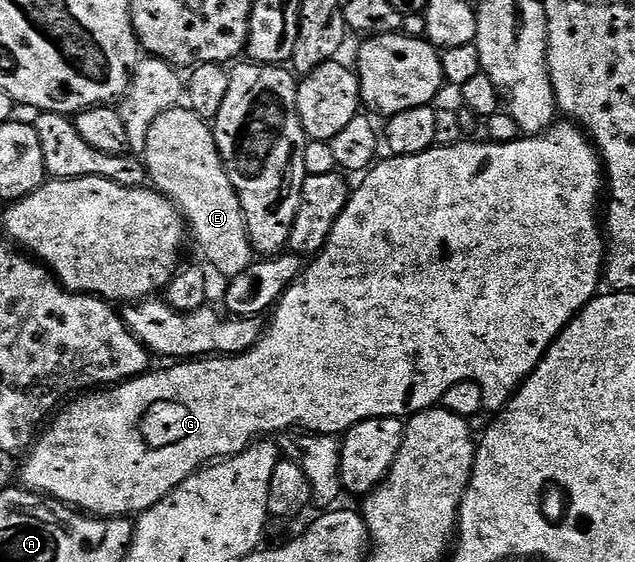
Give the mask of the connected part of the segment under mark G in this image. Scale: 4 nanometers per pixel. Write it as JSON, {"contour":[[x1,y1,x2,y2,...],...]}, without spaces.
{"contour":[[558,121,547,127,540,135,517,138,512,140,511,143,466,143,467,141,459,141,447,147,435,145,419,155,386,157,386,160,383,158,381,161,375,162,374,166,361,176,362,184,359,187,355,186,353,188,350,199,346,203,346,208,340,213,340,217,336,221,336,225,332,229,328,241,323,245,322,250,313,256,311,263,314,264,311,267,309,264,303,270,302,274,290,284,288,290,282,292,282,298,278,300,272,311,274,320,268,323,268,326,262,332,262,336,258,339,258,344,251,351,245,351,243,355,232,355,229,357,202,357,197,361,178,361,173,365,166,365,170,367,164,368,163,371,151,369,145,375,137,375,135,379,128,379,125,383,111,385,105,388,105,390,98,389,93,393,87,394,85,397,75,398,73,402,66,405,71,405,71,407,63,406,53,416,52,422,41,432,37,442,29,448,28,454,25,456,27,459,22,463,21,486,27,491,37,491,40,495,56,499,59,503,65,503,83,513,89,513,99,517,134,517,143,511,147,511,149,507,156,505,164,497,168,497,168,493,176,490,188,476,194,475,195,472,202,470,203,467,215,462,215,460,221,461,229,459,232,455,238,455,241,451,245,451,251,442,257,440,259,436,274,437,279,433,285,433,291,429,301,429,315,435,332,435,338,437,349,431,351,427,364,422,365,419,397,419,399,417,416,415,420,411,428,411,431,407,441,404,444,393,448,393,448,389,452,389,452,385,456,385,460,381,468,381,469,379,480,385,481,403,484,406,485,412,490,415,497,414,498,411,506,406,507,401,513,396,514,392,521,387,523,381,538,368,538,362,546,356,546,350,552,346,563,329,574,320,574,316,591,299,599,294,600,288,598,288,598,282,601,284,604,279,604,260,606,257,604,231,600,226,600,203,598,207,598,198,601,195,603,198,604,195,604,168,602,166,602,157,598,154,598,148,588,138,587,132,583,131,573,121]]}

